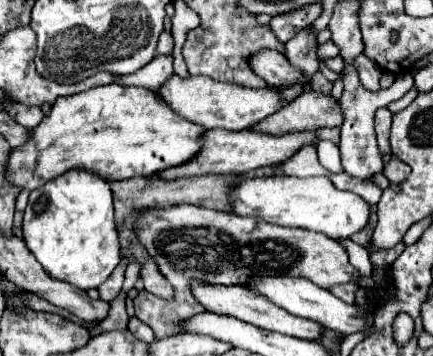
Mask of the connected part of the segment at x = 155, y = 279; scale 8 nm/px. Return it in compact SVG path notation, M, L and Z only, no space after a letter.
M146 260L142 270L140 270L140 278L144 280L144 290L160 296L160 298L170 298L174 296L174 290L170 288L170 282L158 272L154 260Z

